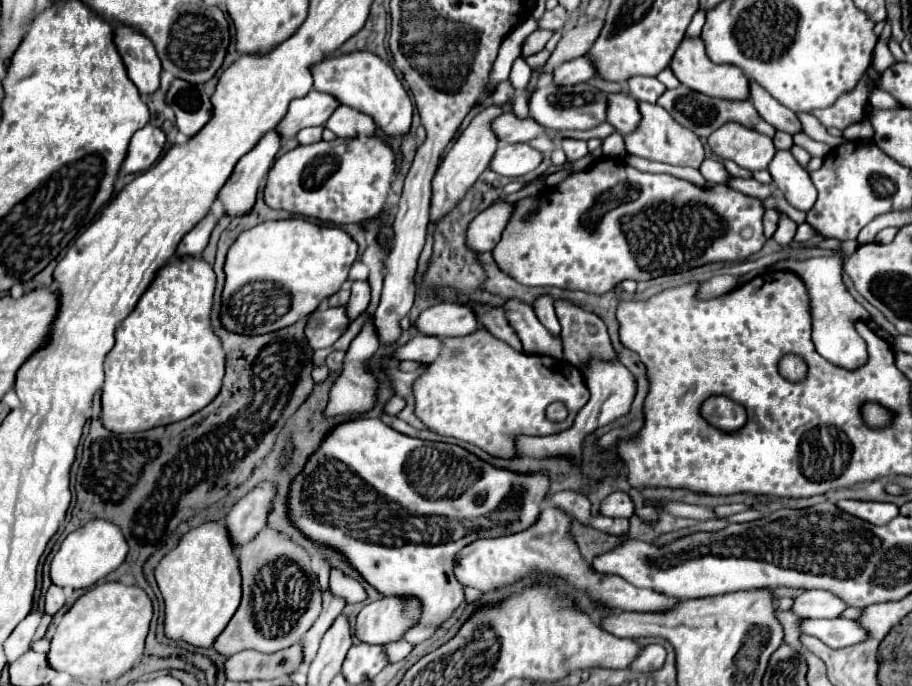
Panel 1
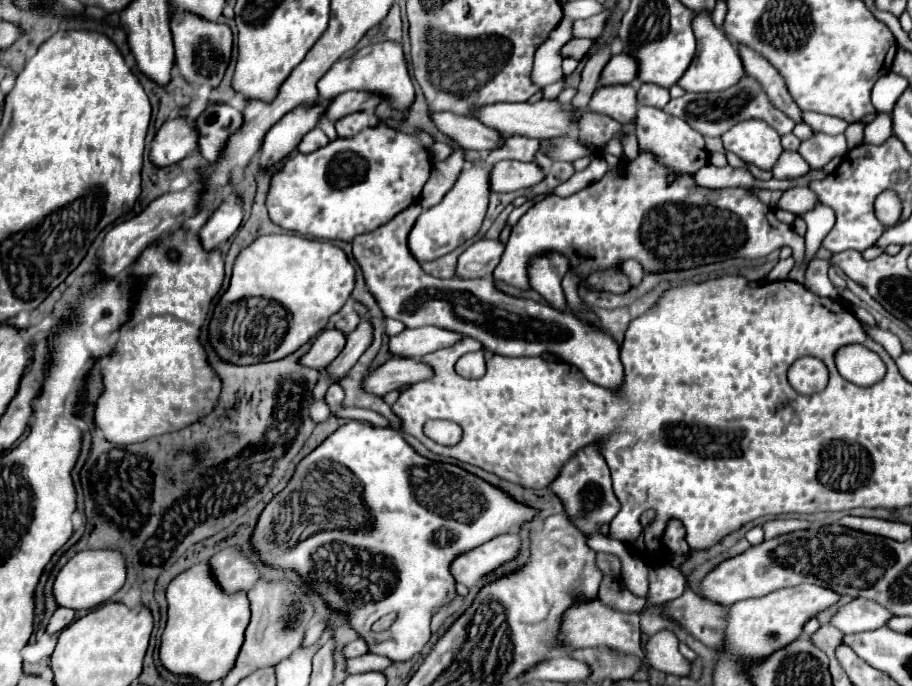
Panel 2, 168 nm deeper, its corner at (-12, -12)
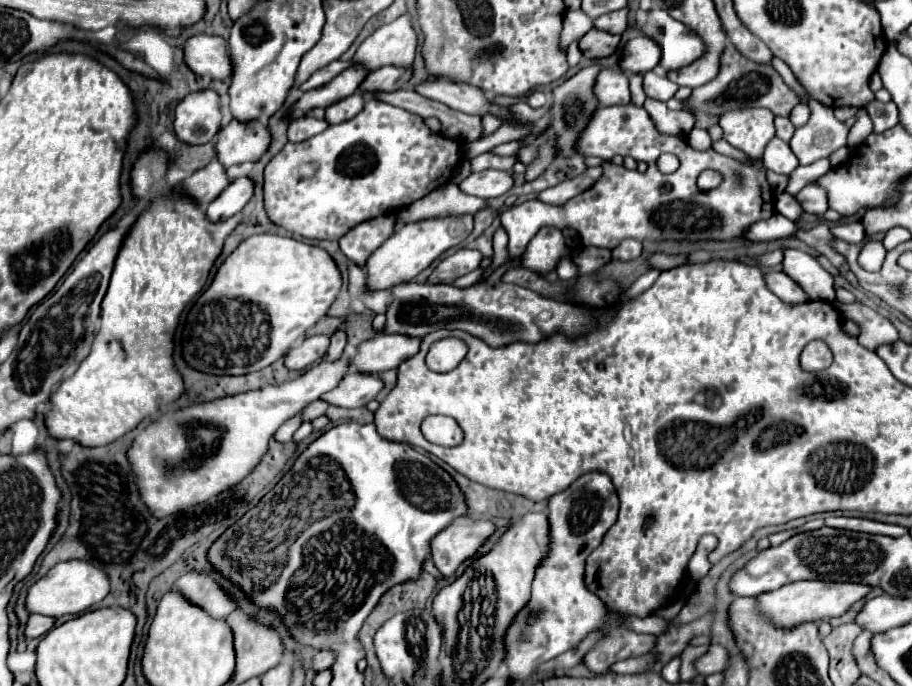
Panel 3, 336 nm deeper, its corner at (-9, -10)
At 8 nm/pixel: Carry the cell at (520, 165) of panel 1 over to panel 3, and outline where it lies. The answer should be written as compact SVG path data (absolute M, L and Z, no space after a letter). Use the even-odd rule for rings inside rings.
M483 170L483 172L473 172L469 178L465 178L459 188L467 194L479 196L479 198L497 198L507 194L513 188L515 180L511 172L505 170Z

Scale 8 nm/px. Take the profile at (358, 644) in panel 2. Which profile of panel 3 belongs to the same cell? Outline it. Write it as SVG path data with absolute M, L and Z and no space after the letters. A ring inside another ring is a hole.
M321 650L321 652L317 652L315 654L315 658L313 658L313 666L315 666L315 670L325 670L325 668L329 668L331 664L335 662L335 652L331 652L331 650Z

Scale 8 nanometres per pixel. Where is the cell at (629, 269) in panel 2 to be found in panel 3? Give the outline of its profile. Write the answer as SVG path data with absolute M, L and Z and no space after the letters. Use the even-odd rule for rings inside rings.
M623 240L611 254L613 260L621 260L621 262L637 260L639 256L641 256L641 244L637 240Z

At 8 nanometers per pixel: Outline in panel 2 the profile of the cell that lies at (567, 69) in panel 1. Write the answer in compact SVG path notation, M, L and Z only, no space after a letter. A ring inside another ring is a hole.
M616 54L610 58L608 66L604 68L600 82L602 84L628 84L634 82L638 76L638 60L632 54Z

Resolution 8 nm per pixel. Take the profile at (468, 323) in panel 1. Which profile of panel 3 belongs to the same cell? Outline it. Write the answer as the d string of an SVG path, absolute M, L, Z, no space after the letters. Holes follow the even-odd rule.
M381 334L359 346L357 356L351 360L365 374L381 374L397 368L405 358L411 358L421 348L421 338L409 338L403 334Z

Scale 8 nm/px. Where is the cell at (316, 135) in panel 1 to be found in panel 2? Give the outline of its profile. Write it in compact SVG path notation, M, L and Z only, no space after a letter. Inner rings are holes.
M314 128L314 130L310 130L308 134L304 134L304 138L302 138L300 144L298 144L298 150L304 152L304 154L308 154L308 152L314 152L316 148L322 148L322 146L328 144L328 142L330 142L328 136L326 136L320 128Z

